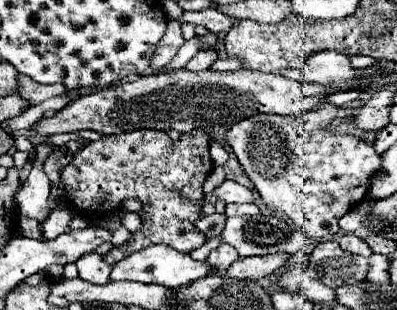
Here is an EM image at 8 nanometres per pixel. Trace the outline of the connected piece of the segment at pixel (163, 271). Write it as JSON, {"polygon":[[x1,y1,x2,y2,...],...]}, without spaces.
{"polygon":[[150,245,134,255,128,255,120,263,112,267,110,279,112,281,138,281,138,283,154,283,164,287,180,287,190,281,196,281,200,277,206,277,212,273,212,267,206,261,196,261,190,257,190,253,180,253,168,245]]}

